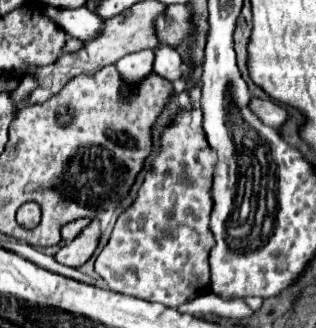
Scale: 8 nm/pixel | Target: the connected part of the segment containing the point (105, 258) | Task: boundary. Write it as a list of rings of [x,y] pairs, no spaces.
[[[188,108],[176,116],[172,126],[164,128],[160,134],[162,150],[154,158],[152,170],[146,174],[138,198],[118,218],[108,244],[96,258],[96,272],[108,282],[110,290],[146,302],[160,302],[170,308],[178,308],[184,302],[208,294],[208,248],[212,248],[212,236],[208,236],[212,198],[208,188],[212,188],[212,166],[216,164],[216,156],[212,156],[212,150],[204,140],[204,132],[194,130],[194,114],[196,112]]]

